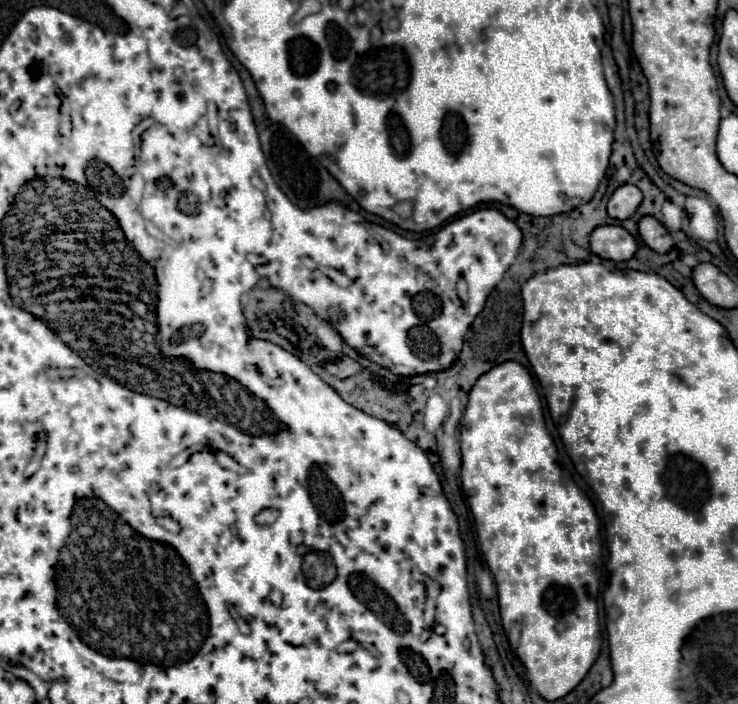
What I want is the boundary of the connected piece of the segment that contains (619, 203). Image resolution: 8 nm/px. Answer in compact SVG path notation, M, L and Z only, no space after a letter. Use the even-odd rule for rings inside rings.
M622 184L608 200L608 214L616 220L630 218L642 202L642 192L634 184Z

